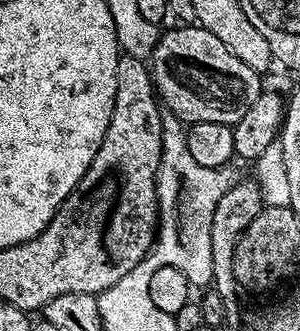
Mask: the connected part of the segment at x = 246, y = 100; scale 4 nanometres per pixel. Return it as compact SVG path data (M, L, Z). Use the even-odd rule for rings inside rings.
M184 23L180 29L161 32L150 54L152 84L163 108L173 118L184 123L226 123L236 125L246 110L262 92L261 74L255 73L238 55L226 51L226 46L210 31L195 23Z

